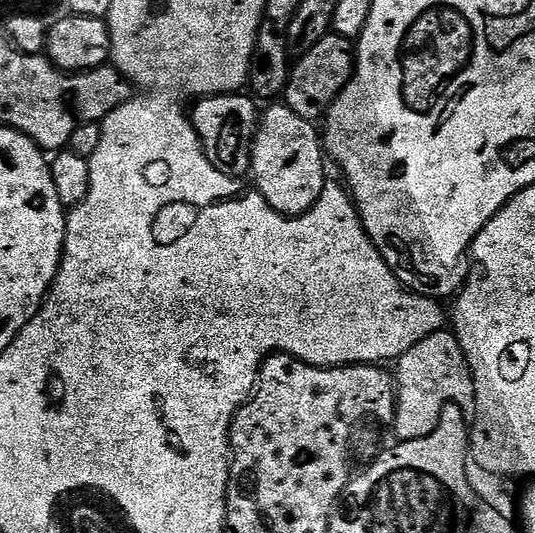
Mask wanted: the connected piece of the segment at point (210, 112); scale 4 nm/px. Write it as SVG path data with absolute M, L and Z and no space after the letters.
M246 92L211 94L209 98L199 98L193 103L192 121L199 143L214 168L224 172L228 178L242 180L245 174L247 177L251 173L252 148L260 117L260 106L257 104Z

